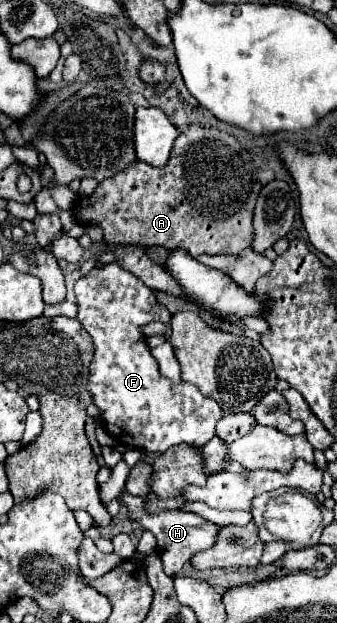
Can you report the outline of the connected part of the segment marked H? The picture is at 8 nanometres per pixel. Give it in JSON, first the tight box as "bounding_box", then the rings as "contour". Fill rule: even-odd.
{"bounding_box":[123,491,221,577],"contour":[[[123,491],[123,503],[129,511],[129,517],[157,537],[159,555],[163,559],[163,569],[167,575],[173,577],[193,557],[193,553],[197,553],[199,549],[209,549],[215,543],[215,537],[221,529],[219,525],[209,523],[195,513],[183,513],[183,511],[171,511],[171,509],[165,509],[161,513],[149,513],[145,509],[145,501],[147,497],[133,497],[127,491]]]}

